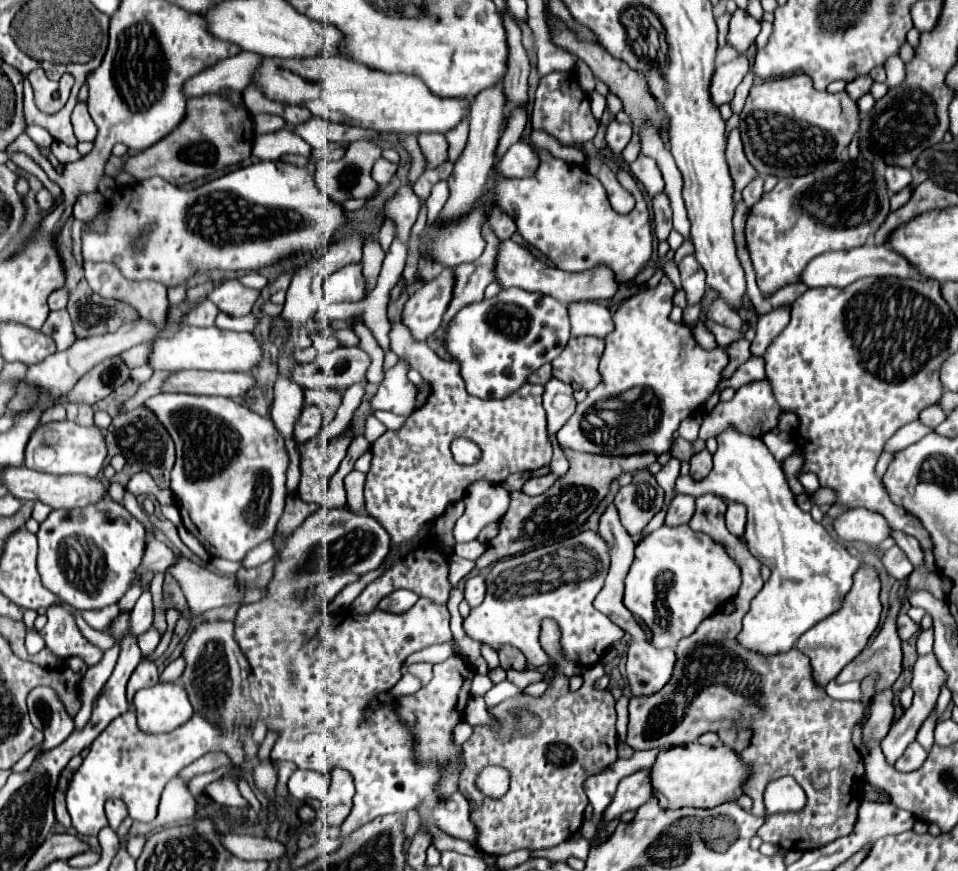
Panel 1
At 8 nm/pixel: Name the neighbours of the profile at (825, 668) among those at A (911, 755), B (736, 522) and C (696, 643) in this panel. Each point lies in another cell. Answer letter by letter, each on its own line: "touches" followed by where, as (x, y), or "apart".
A: apart
B: apart
C: touches (810, 667)

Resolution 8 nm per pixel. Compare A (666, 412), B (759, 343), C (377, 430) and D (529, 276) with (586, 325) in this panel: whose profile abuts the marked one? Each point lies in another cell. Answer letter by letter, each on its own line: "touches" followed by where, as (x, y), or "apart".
A: touches (613, 325)
B: apart
C: apart
D: touches (585, 299)

